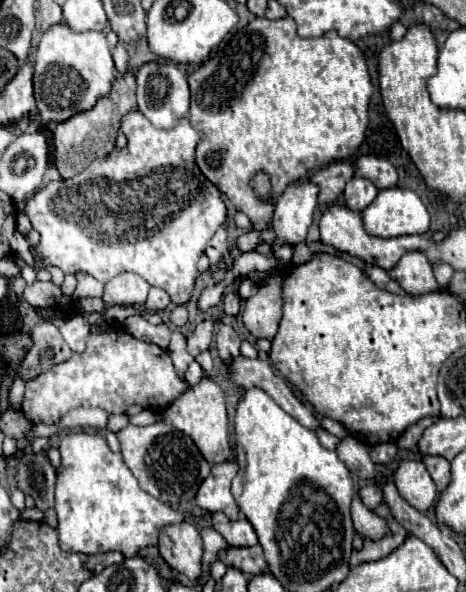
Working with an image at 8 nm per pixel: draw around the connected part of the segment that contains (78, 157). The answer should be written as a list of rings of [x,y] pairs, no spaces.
[[[126,72],[118,82],[114,82],[110,96],[100,98],[92,110],[80,112],[70,120],[60,122],[53,131],[54,166],[58,168],[60,176],[64,180],[72,178],[80,170],[88,168],[90,162],[94,162],[96,158],[108,156],[110,150],[114,148],[122,118],[132,110],[136,110],[136,78],[132,72]]]

